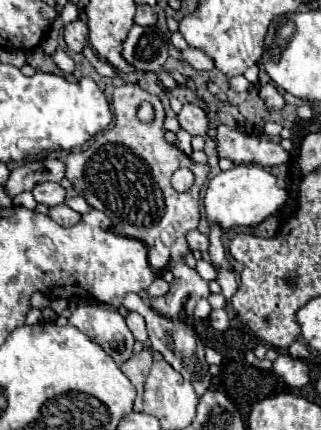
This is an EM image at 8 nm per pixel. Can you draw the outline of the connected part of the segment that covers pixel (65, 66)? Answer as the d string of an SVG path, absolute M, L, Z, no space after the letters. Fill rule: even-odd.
M63 50L55 51L55 55L53 55L53 59L55 59L55 63L63 73L73 73L75 70L75 63L69 55Z

